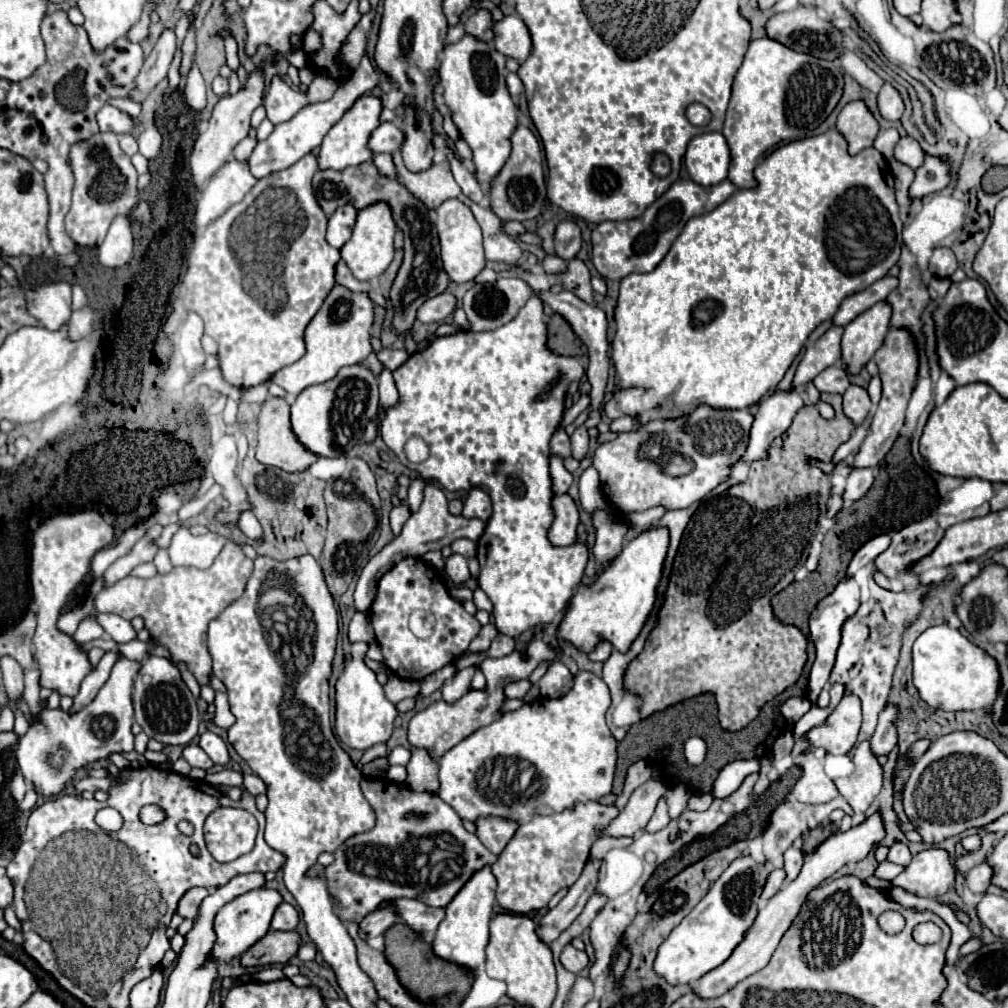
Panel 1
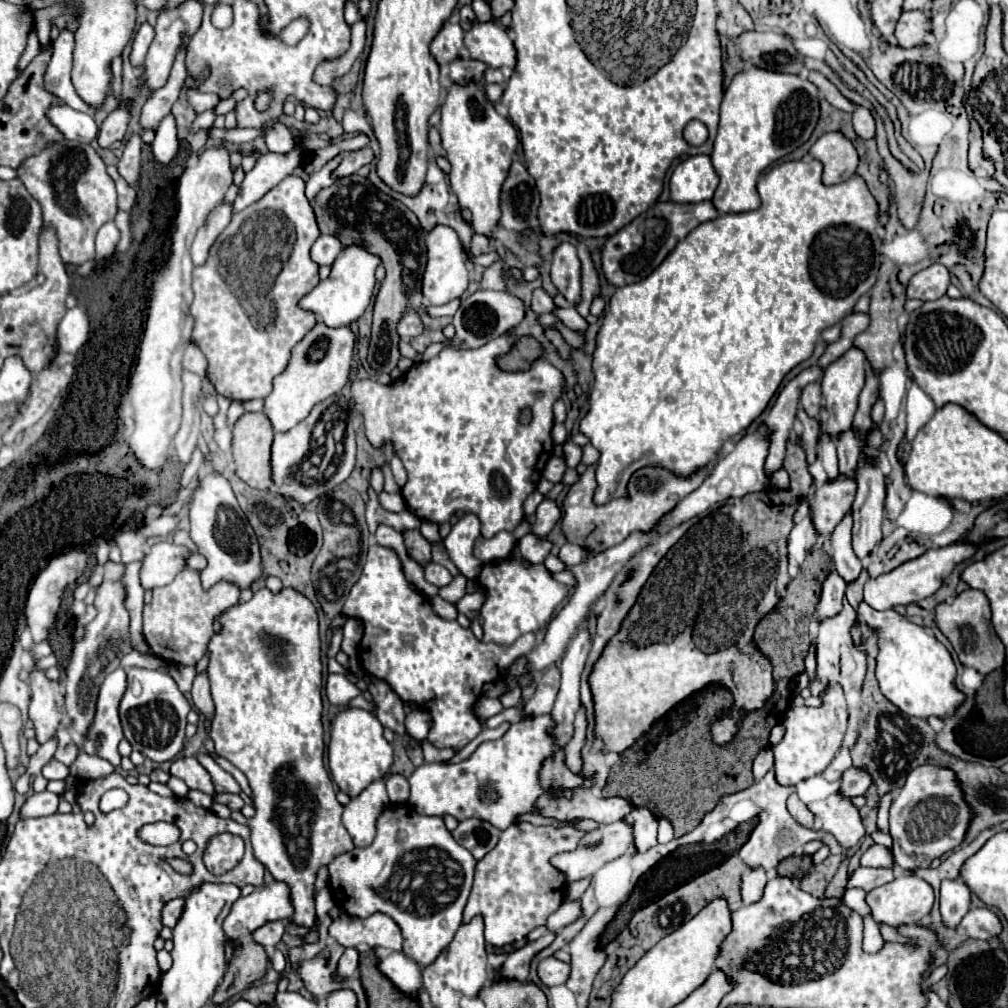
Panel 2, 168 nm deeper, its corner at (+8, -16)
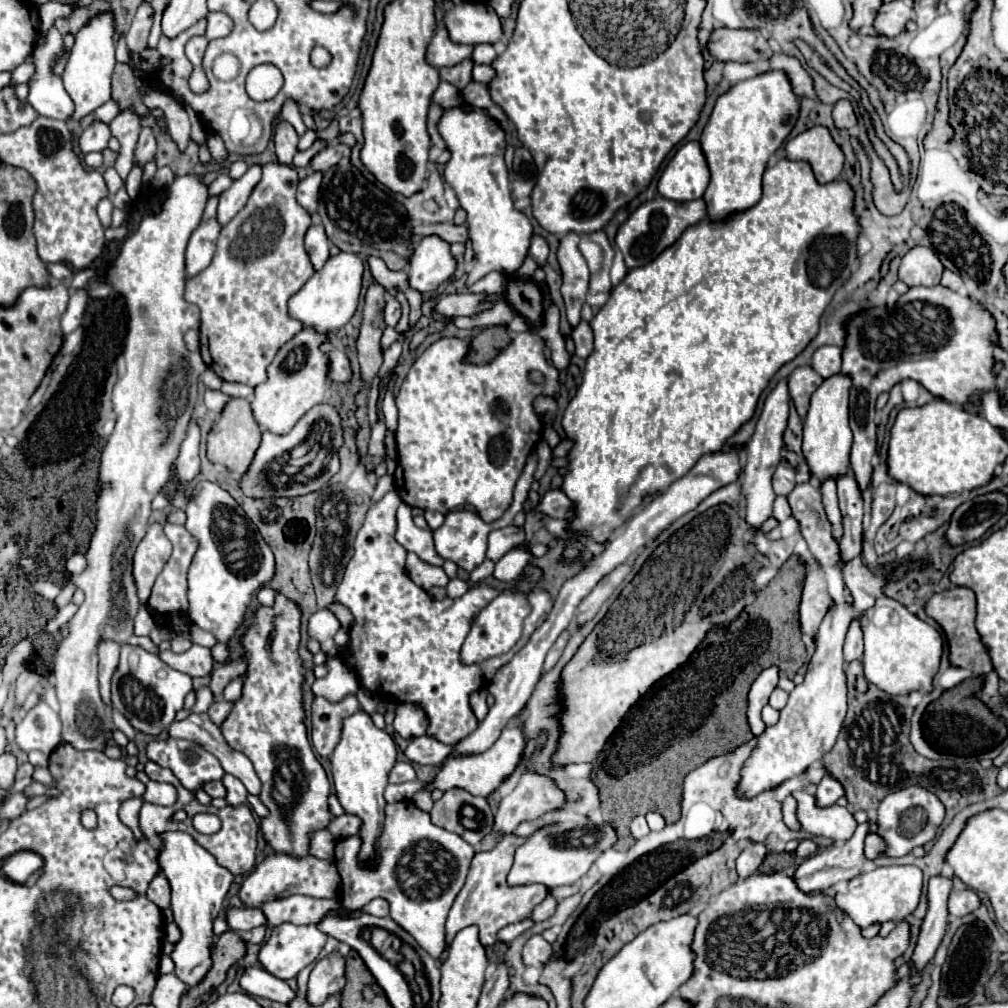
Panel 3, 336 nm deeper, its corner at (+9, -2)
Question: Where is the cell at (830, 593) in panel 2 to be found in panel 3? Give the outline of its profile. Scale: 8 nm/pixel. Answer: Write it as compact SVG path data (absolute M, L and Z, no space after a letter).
M810 482L798 484L788 494L788 502L792 506L792 514L800 522L802 536L820 566L836 566L840 558L840 548L832 536L832 524L826 516L820 488L810 486Z

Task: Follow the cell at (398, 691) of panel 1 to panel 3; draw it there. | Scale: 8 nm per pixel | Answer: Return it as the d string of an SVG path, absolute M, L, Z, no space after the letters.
M348 694L340 702L316 696L312 702L312 746L320 756L330 756L340 740L340 720L358 710L358 698Z

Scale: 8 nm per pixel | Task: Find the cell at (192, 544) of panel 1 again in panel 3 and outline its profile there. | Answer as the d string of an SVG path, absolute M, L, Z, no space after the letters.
M150 524L146 536L142 538L134 554L134 580L138 586L140 602L148 600L156 576L162 572L170 554L172 554L172 544L164 534L162 524Z

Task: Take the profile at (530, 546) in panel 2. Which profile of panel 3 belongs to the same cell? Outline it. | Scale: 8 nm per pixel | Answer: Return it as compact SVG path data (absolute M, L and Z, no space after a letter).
M506 526L506 528L500 528L500 530L492 530L490 536L488 536L488 552L486 552L486 558L492 560L492 562L498 562L510 548L516 548L516 546L524 546L524 528L520 526Z

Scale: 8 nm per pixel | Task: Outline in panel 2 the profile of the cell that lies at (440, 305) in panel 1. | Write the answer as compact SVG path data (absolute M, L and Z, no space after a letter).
M407 312L405 316L401 316L399 324L397 324L397 334L401 338L413 338L417 334L423 332L423 324L417 312Z

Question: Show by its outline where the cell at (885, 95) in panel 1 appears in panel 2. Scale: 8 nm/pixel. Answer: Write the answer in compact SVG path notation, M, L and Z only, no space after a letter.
M867 108L853 110L853 130L863 140L875 138L875 120Z

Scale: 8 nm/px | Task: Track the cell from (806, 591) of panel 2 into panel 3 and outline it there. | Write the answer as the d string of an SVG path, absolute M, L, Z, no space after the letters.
M788 558L778 576L758 592L756 600L744 608L728 630L710 632L676 674L656 682L626 714L602 750L602 760L592 770L600 788L604 820L612 822L618 832L618 842L614 844L618 850L634 846L628 826L638 814L654 810L666 818L666 824L676 824L680 820L682 784L688 772L710 758L734 752L754 738L746 720L746 708L750 686L762 670L778 664L798 672L808 662L798 618L804 578L806 564L792 564L792 558Z

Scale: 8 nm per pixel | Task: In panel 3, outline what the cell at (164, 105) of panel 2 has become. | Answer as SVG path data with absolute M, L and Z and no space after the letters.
M148 126L148 128L142 128L142 134L138 140L136 162L144 166L148 160L154 158L154 154L156 154L156 138L154 138L154 130Z

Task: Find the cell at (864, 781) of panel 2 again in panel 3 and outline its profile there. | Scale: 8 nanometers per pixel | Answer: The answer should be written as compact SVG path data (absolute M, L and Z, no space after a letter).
M826 774L820 784L818 784L818 790L816 790L816 798L820 802L820 806L830 806L834 804L840 796L844 796L844 786L832 776L832 774Z

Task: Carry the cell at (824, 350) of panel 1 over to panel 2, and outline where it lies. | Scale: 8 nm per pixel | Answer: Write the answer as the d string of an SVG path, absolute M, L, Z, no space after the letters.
M817 366L807 368L799 376L795 376L777 396L773 408L769 410L765 418L765 428L771 432L769 434L769 454L765 458L765 476L771 476L773 472L783 468L783 458L785 458L785 446L789 432L795 422L795 410L799 404L799 394L803 386L809 382L815 382L823 376L823 370Z

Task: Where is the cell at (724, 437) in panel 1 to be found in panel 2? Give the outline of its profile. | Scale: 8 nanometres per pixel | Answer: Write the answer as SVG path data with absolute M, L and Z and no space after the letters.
M589 466L587 472L569 488L565 500L563 500L563 518L561 518L561 532L565 534L567 542L573 542L581 546L589 556L595 556L597 552L603 552L619 542L623 542L631 532L643 530L649 532L653 524L661 516L665 516L669 510L675 508L677 500L685 498L693 488L701 486L701 480L705 480L709 472L703 468L695 472L689 478L677 478L665 470L659 468L643 468L633 474L629 480L629 498L613 498L611 502L597 506L593 502L595 492L595 466Z

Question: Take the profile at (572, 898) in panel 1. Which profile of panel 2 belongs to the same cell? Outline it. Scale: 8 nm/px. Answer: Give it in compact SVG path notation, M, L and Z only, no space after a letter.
M545 932L545 936L541 936L539 940L523 946L521 950L515 950L511 954L507 954L503 966L497 970L497 976L501 976L503 980L521 980L525 982L527 980L527 974L529 974L529 962L531 958L543 950L545 946L549 946L553 942L555 934L553 932Z

